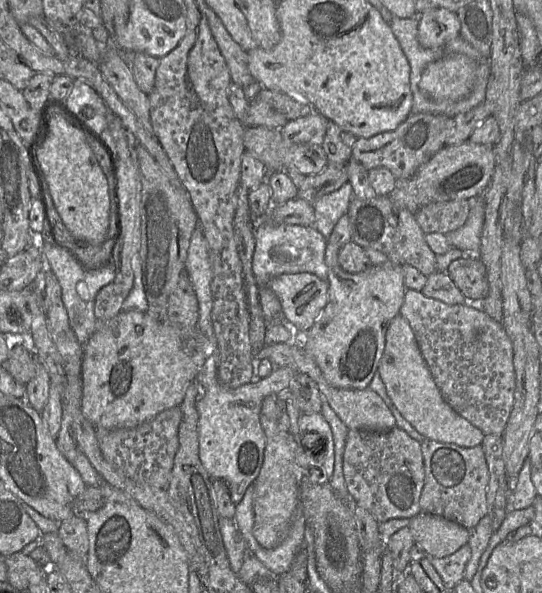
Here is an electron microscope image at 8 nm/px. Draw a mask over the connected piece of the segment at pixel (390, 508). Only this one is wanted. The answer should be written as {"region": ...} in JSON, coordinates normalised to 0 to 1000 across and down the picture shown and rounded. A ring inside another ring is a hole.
{"region":[[[732,717],[712,727],[644,723],[633,764],[633,799],[655,852],[681,862],[697,880],[758,874],[775,860],[782,777],[775,747]]]}

